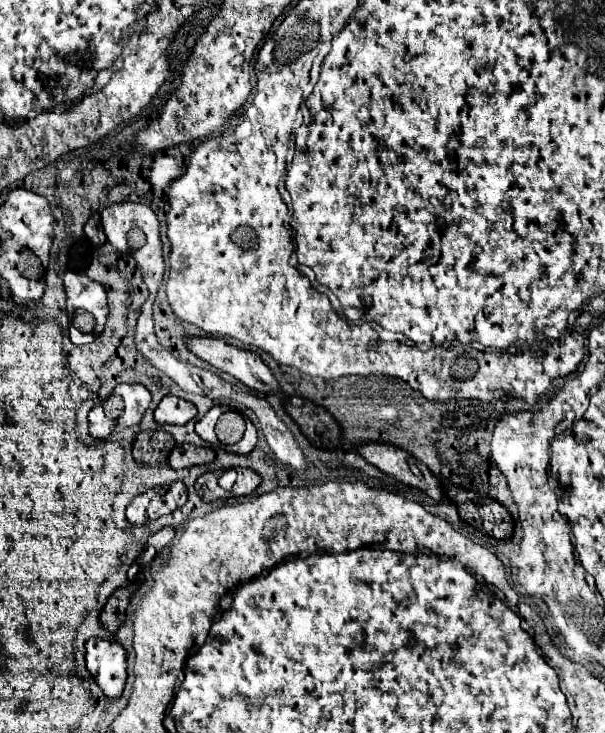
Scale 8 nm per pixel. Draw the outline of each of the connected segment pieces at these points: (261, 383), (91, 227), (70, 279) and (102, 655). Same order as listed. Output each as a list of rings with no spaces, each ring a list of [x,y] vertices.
[[[190,336],[186,340],[186,348],[192,350],[198,358],[202,358],[204,362],[212,364],[214,368],[234,376],[236,380],[240,380],[242,384],[246,384],[252,390],[258,392],[270,392],[278,388],[276,378],[272,376],[270,368],[260,360],[258,354],[248,352],[248,350],[240,350],[232,344],[226,344],[220,338],[196,338]]]
[[[92,216],[92,218],[86,222],[84,232],[86,232],[86,236],[88,236],[96,246],[102,246],[102,244],[106,242],[106,236],[104,236],[104,230],[102,230],[102,226],[100,226],[100,218],[98,218],[98,216]]]
[[[66,272],[64,288],[68,294],[68,314],[74,314],[76,310],[88,310],[96,318],[96,334],[100,334],[108,318],[104,286],[100,286],[86,274]]]
[[[90,638],[86,642],[86,666],[108,698],[118,698],[126,682],[126,650],[116,640]]]

